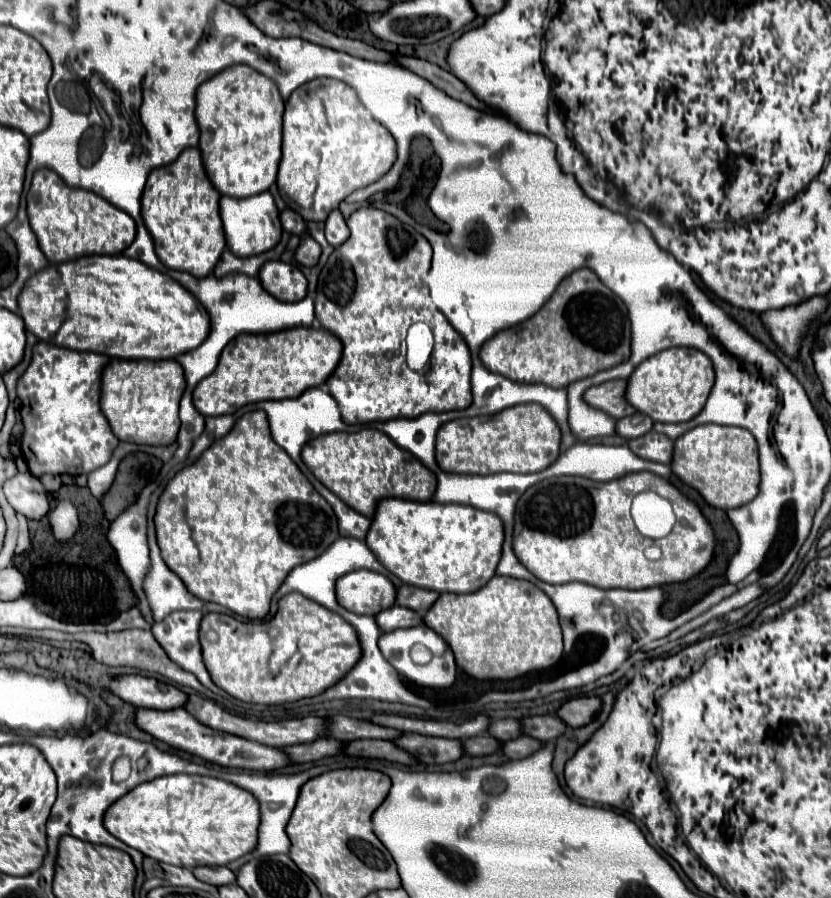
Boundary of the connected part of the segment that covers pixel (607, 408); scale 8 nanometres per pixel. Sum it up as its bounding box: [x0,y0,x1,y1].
[584,380,636,418]

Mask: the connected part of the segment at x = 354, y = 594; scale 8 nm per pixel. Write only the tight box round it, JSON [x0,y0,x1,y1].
[336,570,396,616]

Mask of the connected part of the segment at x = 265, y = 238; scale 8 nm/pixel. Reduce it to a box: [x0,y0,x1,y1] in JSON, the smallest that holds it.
[220,192,282,256]

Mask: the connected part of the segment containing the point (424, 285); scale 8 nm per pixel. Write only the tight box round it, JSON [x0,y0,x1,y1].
[316,208,472,424]

